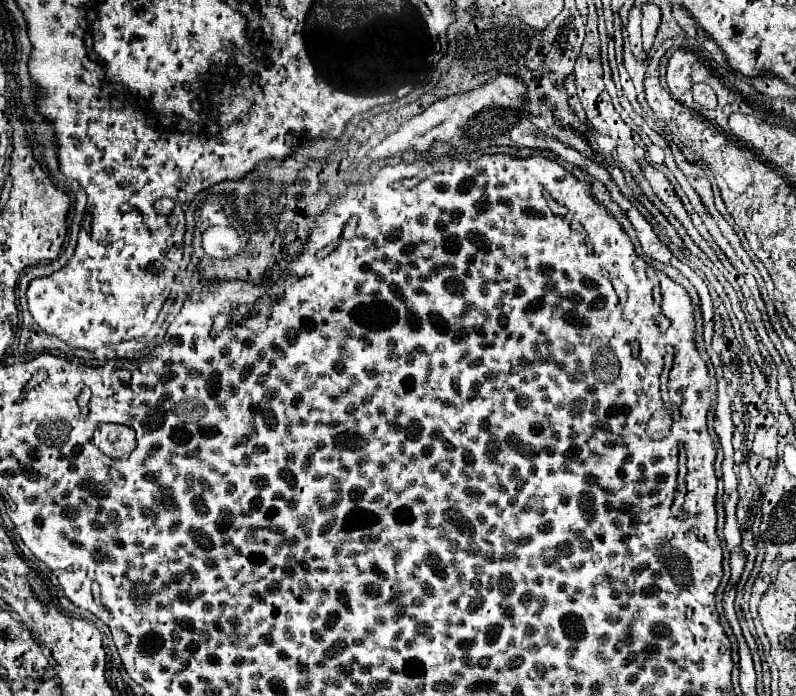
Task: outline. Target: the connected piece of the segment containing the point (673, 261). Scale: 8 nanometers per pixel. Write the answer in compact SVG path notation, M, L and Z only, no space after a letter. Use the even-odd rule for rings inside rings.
M631 206L631 208L625 210L625 214L627 214L627 218L631 220L631 224L633 224L633 228L635 228L635 234L637 234L637 240L639 240L639 244L641 244L643 254L649 256L649 258L653 258L653 260L657 260L657 262L661 262L661 264L675 266L675 268L679 270L681 262L679 262L679 260L667 250L667 246L655 236L653 228L651 228L649 222L641 216L641 212L639 212L635 206Z

